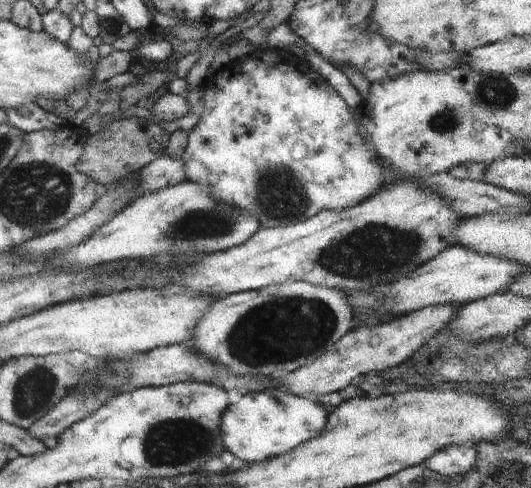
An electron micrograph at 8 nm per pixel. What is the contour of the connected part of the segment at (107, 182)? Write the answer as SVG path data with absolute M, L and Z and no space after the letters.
M132 117L112 121L86 141L76 170L90 176L96 183L110 187L125 177L136 175L145 165L164 154L170 136L154 119Z

